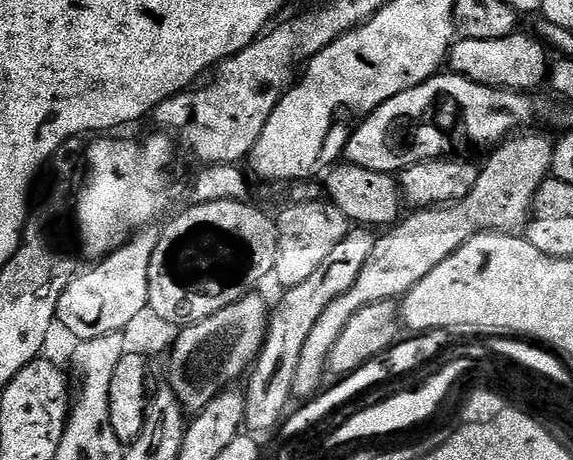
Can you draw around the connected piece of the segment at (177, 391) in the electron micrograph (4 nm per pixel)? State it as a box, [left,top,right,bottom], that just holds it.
[169,293,271,416]

